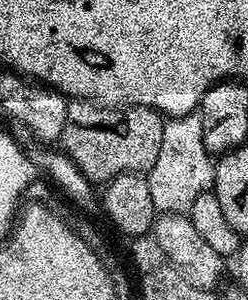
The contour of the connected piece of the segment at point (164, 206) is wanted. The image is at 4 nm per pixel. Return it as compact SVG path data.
M201 114L169 118L160 143L159 158L146 174L152 203L157 212L186 213L198 195L213 188L215 162L204 147Z

